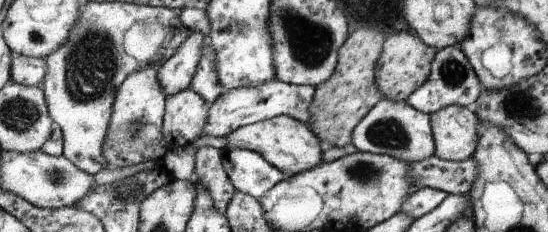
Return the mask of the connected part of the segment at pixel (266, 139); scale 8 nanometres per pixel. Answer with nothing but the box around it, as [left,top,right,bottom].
[225,116,325,176]

